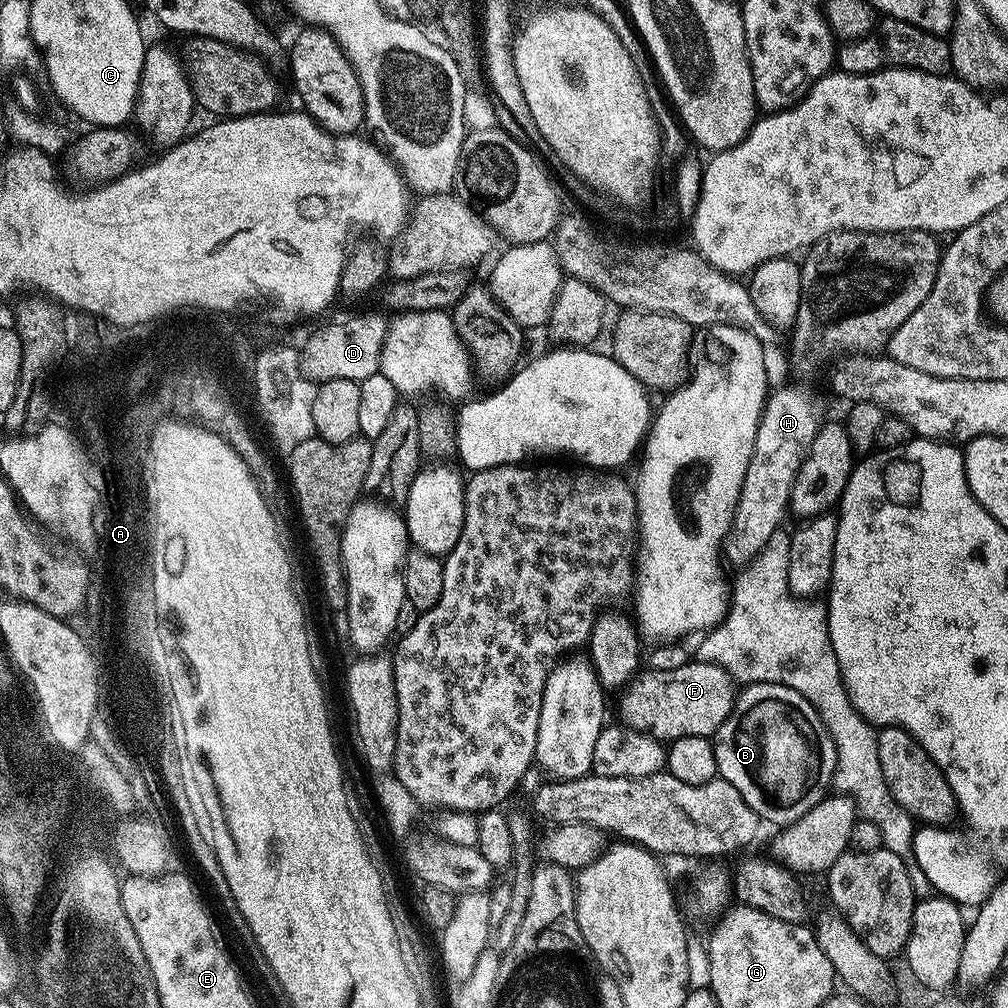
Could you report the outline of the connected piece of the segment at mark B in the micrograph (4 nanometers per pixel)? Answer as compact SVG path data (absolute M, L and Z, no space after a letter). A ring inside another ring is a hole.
M750 684L737 695L732 712L712 740L719 779L730 782L750 806L753 817L787 826L806 814L829 795L836 768L836 746L822 718L798 690L781 684Z

